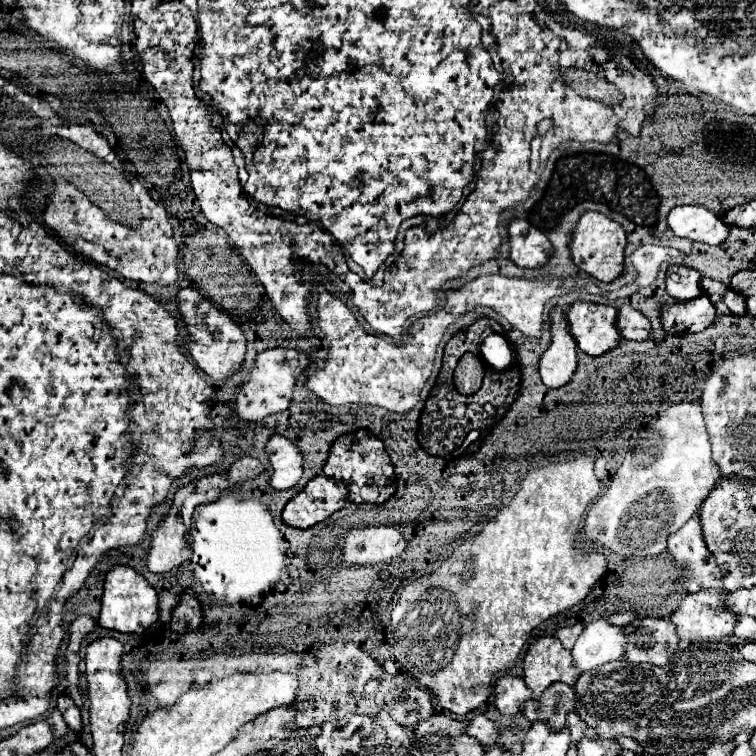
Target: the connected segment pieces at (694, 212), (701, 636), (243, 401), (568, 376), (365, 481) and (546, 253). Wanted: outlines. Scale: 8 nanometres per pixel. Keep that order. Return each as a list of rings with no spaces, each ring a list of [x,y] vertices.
[[[694,205],[672,209],[668,215],[668,225],[678,237],[708,245],[724,243],[730,233],[730,225],[718,213]]]
[[[724,589],[688,595],[670,617],[676,625],[678,637],[692,643],[710,643],[732,635],[736,615],[728,609],[728,605],[724,605],[726,595],[728,593]]]
[[[278,347],[278,349],[258,353],[256,367],[252,369],[252,379],[236,391],[238,399],[234,403],[234,411],[246,421],[262,421],[264,417],[268,417],[272,413],[288,411],[288,407],[292,403],[294,385],[296,385],[298,377],[310,365],[312,365],[312,359],[306,353],[300,353],[294,349],[280,349]]]
[[[554,307],[552,313],[552,343],[540,359],[540,377],[546,387],[558,389],[572,381],[572,375],[578,367],[576,341],[570,333],[566,313],[560,307]]]
[[[360,429],[356,433],[342,435],[330,449],[330,457],[324,465],[324,475],[348,485],[348,499],[352,503],[374,503],[380,505],[396,493],[396,475],[394,465],[386,459],[384,443],[374,437],[370,431]]]
[[[516,219],[508,225],[512,251],[510,257],[520,267],[540,267],[548,257],[552,257],[552,245],[544,233],[540,233],[536,227],[532,227],[524,219]]]

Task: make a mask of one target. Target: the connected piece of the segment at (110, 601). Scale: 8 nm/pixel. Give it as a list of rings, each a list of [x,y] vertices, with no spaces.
[[[116,565],[108,571],[104,581],[102,595],[102,611],[98,625],[104,629],[120,631],[120,633],[144,633],[158,621],[158,593],[156,589],[132,567]]]

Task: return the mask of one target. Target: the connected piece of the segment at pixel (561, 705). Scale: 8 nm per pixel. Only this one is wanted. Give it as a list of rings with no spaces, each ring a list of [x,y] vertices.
[[[564,683],[550,685],[540,699],[524,703],[524,715],[530,723],[544,721],[554,731],[566,725],[566,715],[574,711],[574,689]]]

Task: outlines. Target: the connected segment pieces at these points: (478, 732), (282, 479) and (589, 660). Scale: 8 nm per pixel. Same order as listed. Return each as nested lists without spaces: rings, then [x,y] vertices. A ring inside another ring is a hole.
[[[476,715],[476,717],[472,717],[470,719],[470,729],[468,729],[468,733],[472,735],[472,737],[476,737],[480,743],[482,743],[482,747],[494,747],[494,745],[498,745],[498,735],[500,735],[500,731],[496,729],[496,725],[486,717],[486,715]]]
[[[274,435],[268,445],[266,451],[270,453],[270,465],[272,465],[272,479],[270,485],[274,489],[290,489],[294,487],[300,479],[302,479],[302,465],[304,465],[304,457],[300,453],[300,449],[286,437],[282,435]]]
[[[598,619],[586,625],[578,637],[572,659],[578,671],[592,671],[608,661],[620,661],[626,653],[626,635],[624,627],[612,625],[606,619]]]

